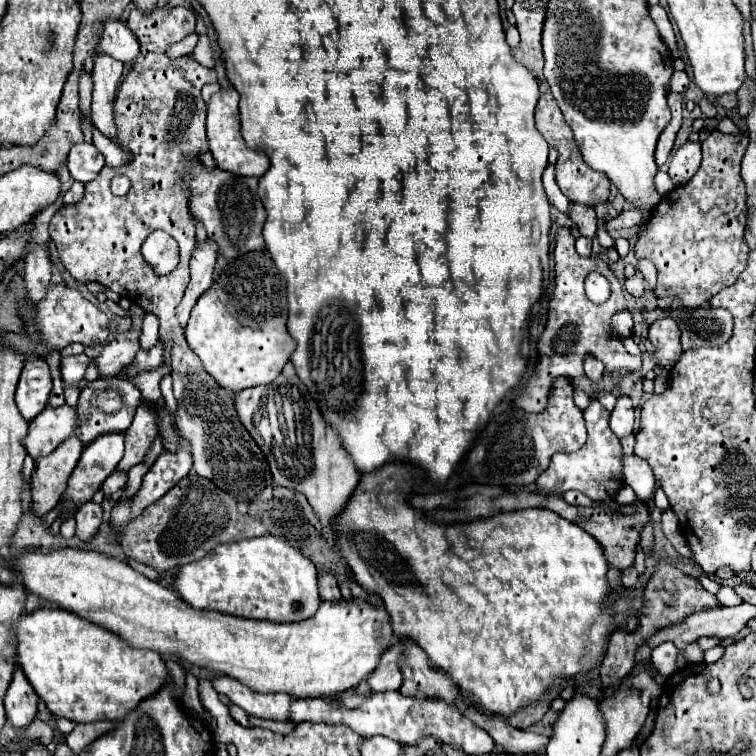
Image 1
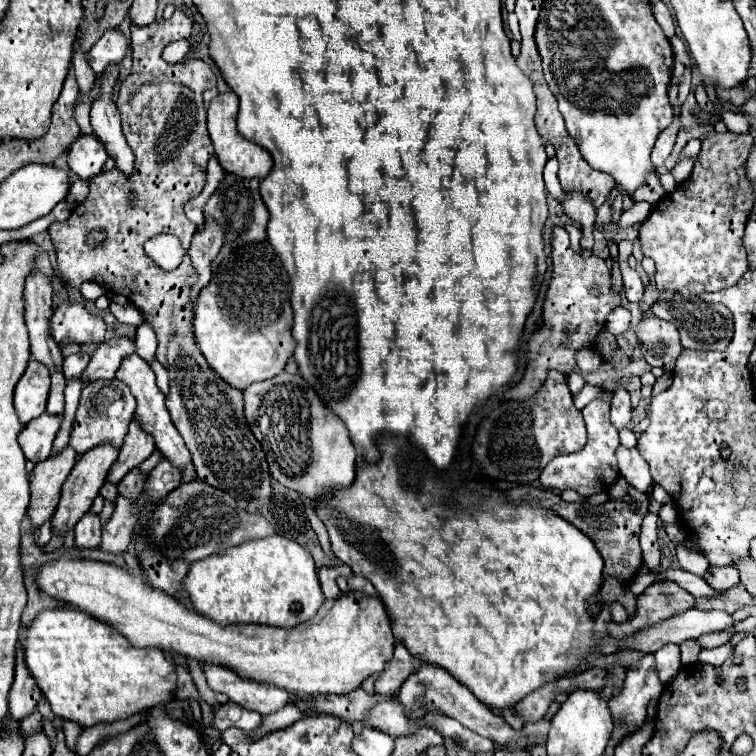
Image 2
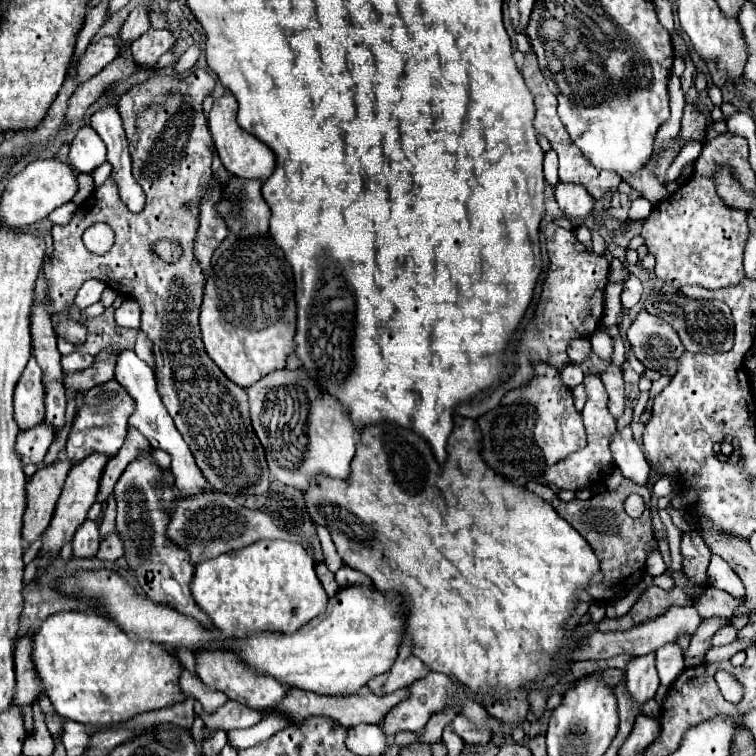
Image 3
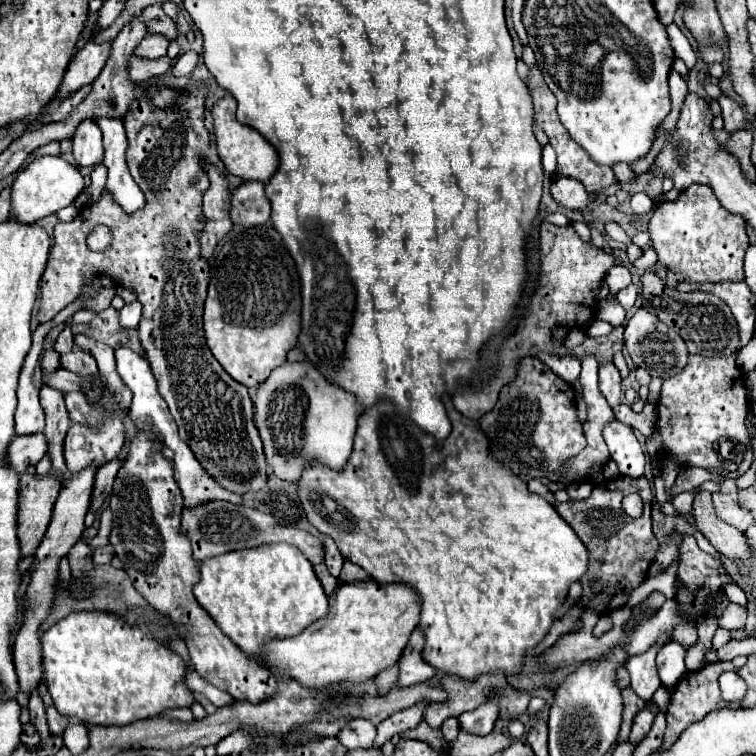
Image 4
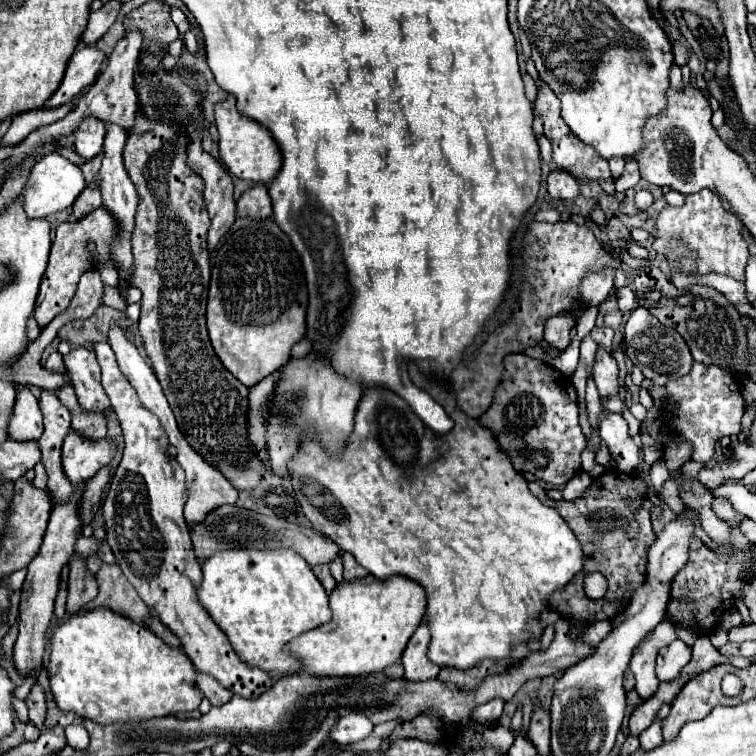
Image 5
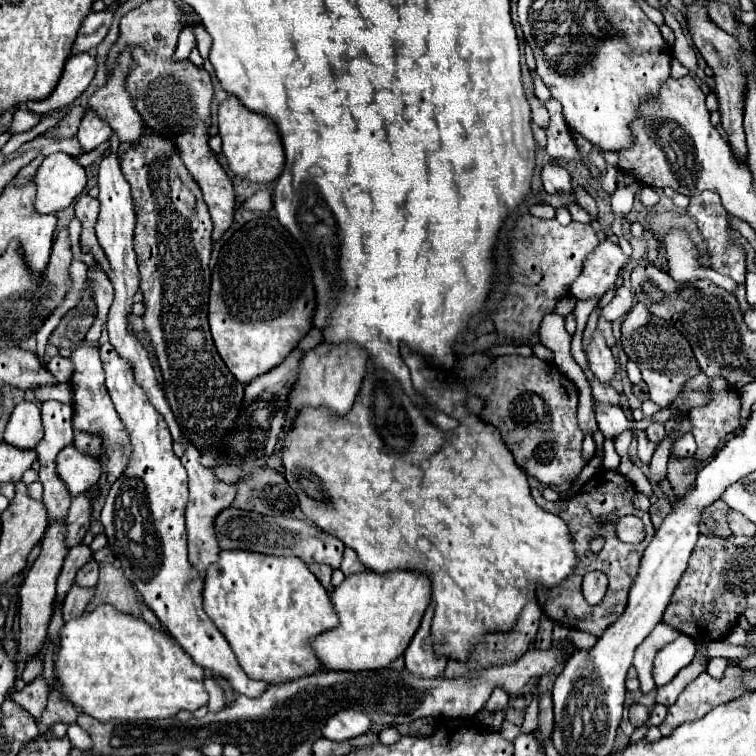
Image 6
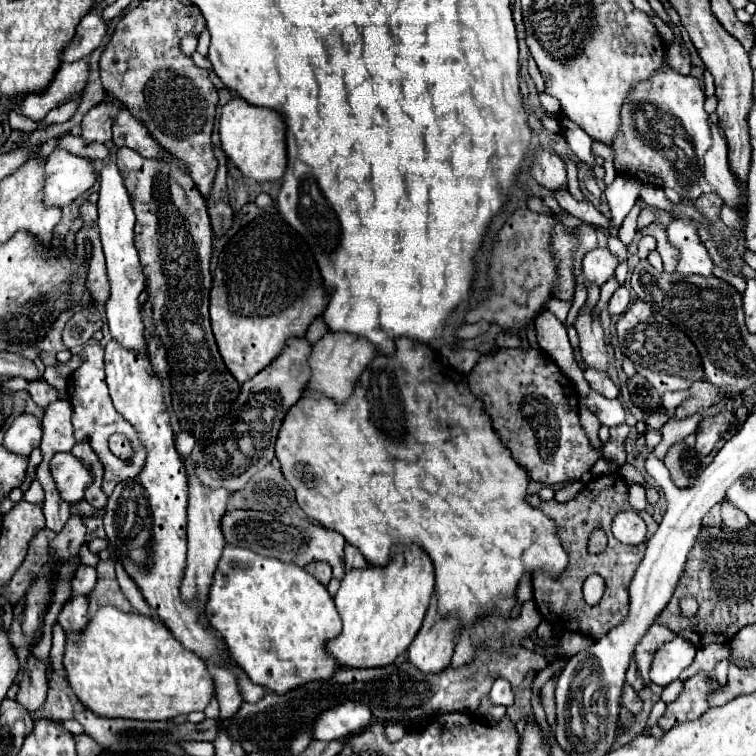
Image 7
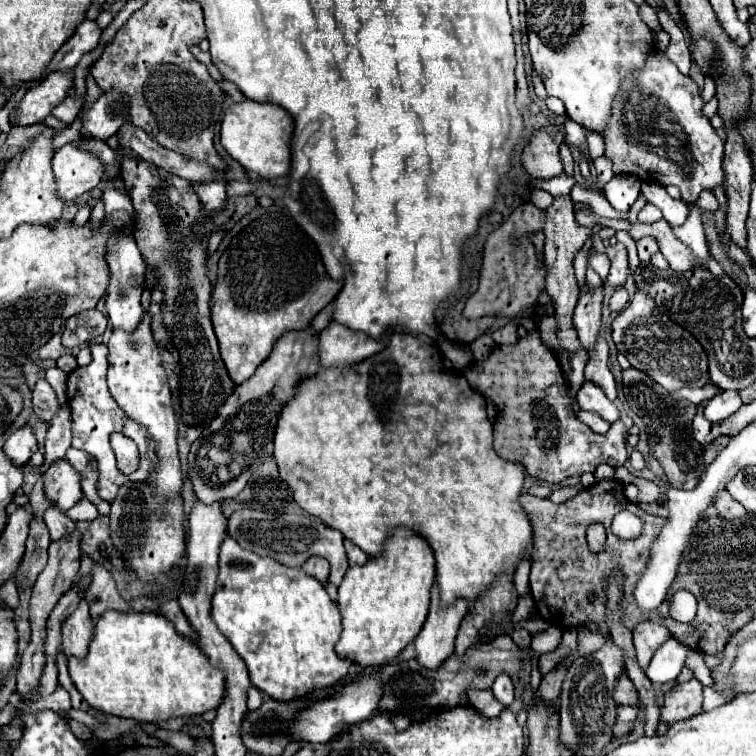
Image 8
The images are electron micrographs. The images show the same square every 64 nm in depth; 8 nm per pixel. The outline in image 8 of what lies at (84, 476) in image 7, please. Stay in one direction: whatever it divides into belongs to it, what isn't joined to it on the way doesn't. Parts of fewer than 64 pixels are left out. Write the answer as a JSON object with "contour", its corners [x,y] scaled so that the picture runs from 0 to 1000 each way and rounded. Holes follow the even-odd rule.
{"contour":[[[87,606],[74,608],[61,624],[58,648],[66,664],[74,664],[79,675],[90,677],[108,659],[106,624]]]}

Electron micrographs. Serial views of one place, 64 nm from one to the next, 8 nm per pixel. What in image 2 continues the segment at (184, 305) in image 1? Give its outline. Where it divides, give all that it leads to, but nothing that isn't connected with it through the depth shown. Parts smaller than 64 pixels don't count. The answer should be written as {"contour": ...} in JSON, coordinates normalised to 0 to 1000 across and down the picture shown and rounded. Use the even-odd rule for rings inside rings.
{"contour":[[[272,291],[270,304],[257,310],[257,317],[254,317],[249,336],[254,341],[259,360],[262,360],[262,370],[251,384],[251,397],[259,397],[265,384],[278,373],[278,368],[280,368],[278,352],[280,352],[280,344],[288,339],[294,323],[296,323],[296,307],[280,291]]]}

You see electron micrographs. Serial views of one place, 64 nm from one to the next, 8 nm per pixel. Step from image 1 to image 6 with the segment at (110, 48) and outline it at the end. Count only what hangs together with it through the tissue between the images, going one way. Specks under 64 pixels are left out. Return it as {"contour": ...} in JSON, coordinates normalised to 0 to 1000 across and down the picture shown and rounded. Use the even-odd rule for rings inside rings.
{"contour":[[[116,69],[93,74],[74,119],[56,135],[40,135],[37,146],[50,148],[50,151],[63,151],[69,146],[82,146],[82,143],[93,140],[119,114],[122,103],[127,98],[127,90],[130,90],[127,74],[122,74]]]}

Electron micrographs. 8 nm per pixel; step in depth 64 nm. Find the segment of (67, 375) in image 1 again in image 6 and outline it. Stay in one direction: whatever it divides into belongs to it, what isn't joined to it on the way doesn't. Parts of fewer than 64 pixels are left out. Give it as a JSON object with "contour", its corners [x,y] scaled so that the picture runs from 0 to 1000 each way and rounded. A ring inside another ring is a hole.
{"contour":[[[106,455],[95,471],[93,471],[95,481],[98,481],[98,492],[93,500],[93,511],[98,519],[98,566],[122,571],[122,574],[132,574],[138,579],[135,590],[138,590],[138,608],[140,608],[140,627],[143,627],[143,638],[148,640],[159,624],[164,624],[167,614],[169,614],[169,595],[172,595],[172,585],[169,585],[169,574],[151,542],[151,534],[140,519],[138,511],[138,489],[135,489],[135,479],[130,471],[130,460],[124,455]]]}

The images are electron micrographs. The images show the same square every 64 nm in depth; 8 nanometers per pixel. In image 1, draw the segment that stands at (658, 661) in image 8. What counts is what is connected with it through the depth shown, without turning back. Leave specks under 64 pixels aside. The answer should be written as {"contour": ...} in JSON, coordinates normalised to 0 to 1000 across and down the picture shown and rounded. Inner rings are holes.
{"contour":[[[876,849],[873,854],[868,854],[862,860],[860,876],[870,884],[870,889],[876,894],[884,897],[886,892],[894,889],[894,865],[897,865],[897,860],[894,860],[894,854],[889,849]]]}

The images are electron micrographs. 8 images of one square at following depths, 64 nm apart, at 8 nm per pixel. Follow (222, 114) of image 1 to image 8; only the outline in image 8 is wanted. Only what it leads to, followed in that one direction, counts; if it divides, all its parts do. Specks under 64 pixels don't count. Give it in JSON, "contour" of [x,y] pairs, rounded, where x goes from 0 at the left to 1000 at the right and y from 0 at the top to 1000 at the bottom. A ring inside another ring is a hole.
{"contour":[[[310,135],[302,140],[294,169],[291,188],[296,198],[320,217],[323,225],[336,228],[347,235],[373,235],[384,225],[384,180],[389,172],[386,153],[365,138],[341,138],[341,135]]]}

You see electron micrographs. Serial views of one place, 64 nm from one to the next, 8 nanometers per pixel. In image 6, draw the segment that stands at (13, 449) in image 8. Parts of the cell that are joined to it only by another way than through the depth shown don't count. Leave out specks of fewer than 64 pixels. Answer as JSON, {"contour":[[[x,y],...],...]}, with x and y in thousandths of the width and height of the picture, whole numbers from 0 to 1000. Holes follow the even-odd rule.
{"contour":[[[29,529],[13,550],[5,571],[5,585],[13,585],[21,593],[48,593],[56,577],[58,569],[53,556],[53,540],[40,529]]]}

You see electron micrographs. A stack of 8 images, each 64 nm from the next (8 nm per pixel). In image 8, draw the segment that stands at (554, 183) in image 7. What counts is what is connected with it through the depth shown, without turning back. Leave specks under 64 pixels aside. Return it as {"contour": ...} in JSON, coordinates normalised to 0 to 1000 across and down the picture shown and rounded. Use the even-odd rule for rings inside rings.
{"contour":[[[712,172],[704,188],[693,196],[690,214],[696,228],[712,238],[728,238],[746,228],[741,204],[738,204],[738,183],[728,180],[720,172]]]}

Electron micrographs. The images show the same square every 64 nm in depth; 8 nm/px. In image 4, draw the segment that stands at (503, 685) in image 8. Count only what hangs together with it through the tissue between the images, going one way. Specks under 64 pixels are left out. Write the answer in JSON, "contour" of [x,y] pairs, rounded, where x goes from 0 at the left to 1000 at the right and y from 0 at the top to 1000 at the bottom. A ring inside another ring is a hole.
{"contour":[[[646,929],[624,942],[614,942],[611,947],[606,947],[608,966],[630,974],[646,974],[656,952],[659,952],[659,934],[653,929]]]}

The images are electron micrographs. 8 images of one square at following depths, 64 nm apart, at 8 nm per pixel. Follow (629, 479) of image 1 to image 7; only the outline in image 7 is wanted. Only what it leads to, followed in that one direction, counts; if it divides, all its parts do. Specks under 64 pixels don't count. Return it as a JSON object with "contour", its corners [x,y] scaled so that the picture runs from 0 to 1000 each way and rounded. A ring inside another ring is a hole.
{"contour":[[[780,516],[778,526],[772,529],[772,534],[786,545],[788,542],[788,553],[794,556],[796,563],[804,563],[804,566],[812,566],[817,561],[825,561],[828,553],[825,553],[825,540],[817,529],[802,529],[796,526],[794,521],[788,521],[786,516]]]}

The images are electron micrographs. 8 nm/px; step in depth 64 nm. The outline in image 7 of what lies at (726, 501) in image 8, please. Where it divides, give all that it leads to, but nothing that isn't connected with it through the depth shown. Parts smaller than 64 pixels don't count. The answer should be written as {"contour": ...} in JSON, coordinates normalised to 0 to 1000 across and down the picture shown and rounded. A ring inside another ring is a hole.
{"contour":[[[960,661],[955,664],[955,688],[958,688],[960,698],[971,698],[971,701],[987,701],[992,696],[989,683]]]}

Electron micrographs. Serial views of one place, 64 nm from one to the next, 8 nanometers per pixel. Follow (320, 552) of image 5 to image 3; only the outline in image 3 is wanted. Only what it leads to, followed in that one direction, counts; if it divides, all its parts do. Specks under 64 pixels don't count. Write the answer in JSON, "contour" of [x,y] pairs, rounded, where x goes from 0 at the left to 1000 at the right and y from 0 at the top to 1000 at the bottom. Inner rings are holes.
{"contour":[[[270,648],[257,656],[241,656],[241,653],[233,656],[230,675],[225,677],[225,693],[222,693],[220,704],[222,704],[225,717],[235,720],[238,725],[246,725],[246,730],[251,733],[251,741],[257,746],[278,741],[278,738],[304,730],[304,728],[323,725],[341,714],[362,714],[362,712],[378,712],[378,714],[397,717],[413,733],[413,728],[407,725],[402,712],[373,704],[368,696],[360,693],[360,688],[349,677],[315,669],[307,656],[294,653],[288,648]]]}

